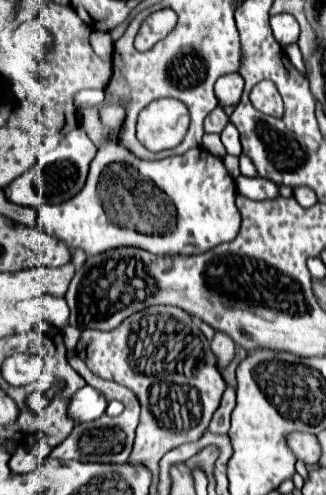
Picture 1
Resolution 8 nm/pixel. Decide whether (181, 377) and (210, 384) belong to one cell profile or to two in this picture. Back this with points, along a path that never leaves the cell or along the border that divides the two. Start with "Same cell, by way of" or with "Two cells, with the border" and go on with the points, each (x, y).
Same cell, by way of (186, 380)

